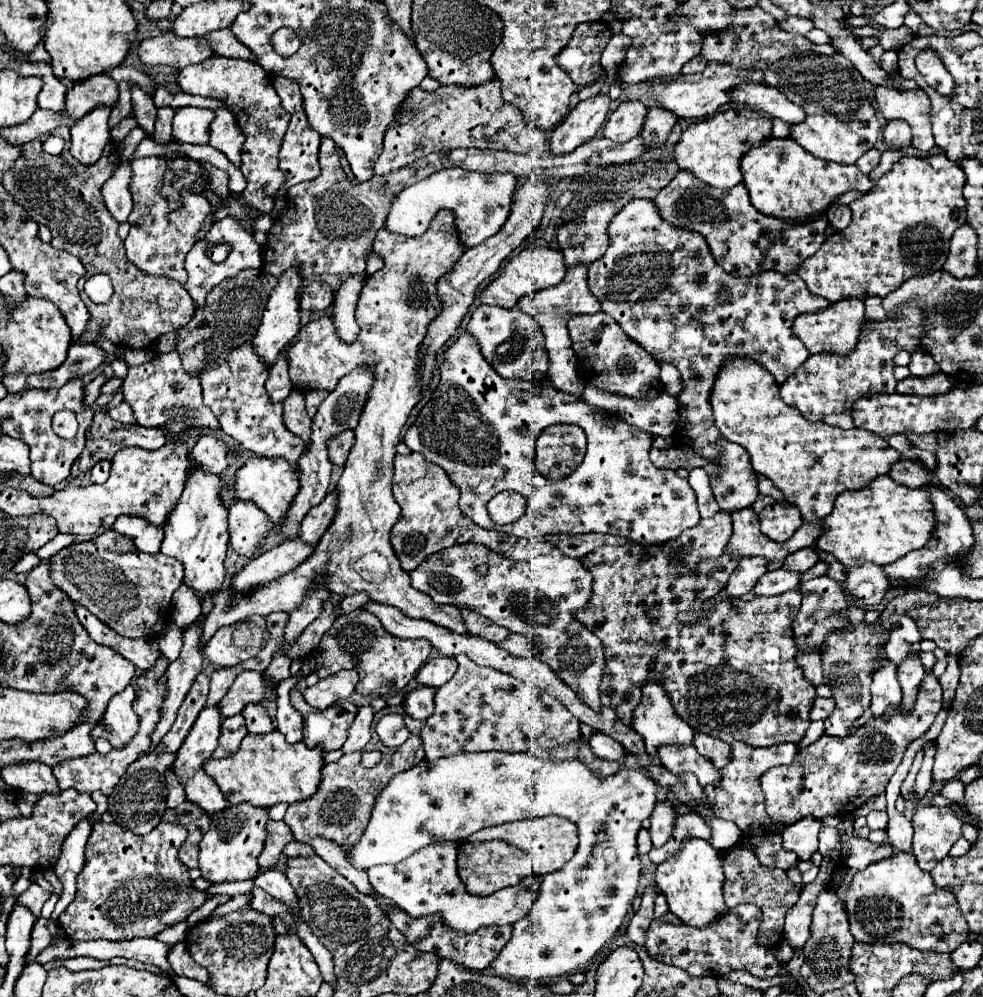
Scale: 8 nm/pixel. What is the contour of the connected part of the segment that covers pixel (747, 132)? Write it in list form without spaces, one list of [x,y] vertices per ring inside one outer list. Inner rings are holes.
[[[728,109],[706,121],[692,123],[676,145],[676,163],[680,169],[692,171],[700,181],[716,189],[732,189],[742,183],[740,159],[752,149],[772,139],[772,119],[754,109]]]

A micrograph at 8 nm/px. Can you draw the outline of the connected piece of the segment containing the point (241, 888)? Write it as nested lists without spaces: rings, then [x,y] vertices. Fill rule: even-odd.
[[[236,881],[236,883],[224,883],[224,885],[212,885],[206,889],[208,895],[226,893],[226,895],[238,895],[238,893],[250,893],[254,887],[254,881]]]

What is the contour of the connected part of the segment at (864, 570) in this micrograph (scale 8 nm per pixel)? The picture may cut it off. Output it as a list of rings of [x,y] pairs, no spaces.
[[[860,565],[856,569],[846,569],[846,581],[842,583],[848,595],[862,605],[878,605],[890,591],[890,583],[878,565]]]

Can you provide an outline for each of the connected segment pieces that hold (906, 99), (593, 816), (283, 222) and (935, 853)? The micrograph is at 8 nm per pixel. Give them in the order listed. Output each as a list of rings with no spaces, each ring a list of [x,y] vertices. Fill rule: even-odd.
[[[876,87],[874,89],[876,111],[882,113],[886,121],[900,119],[912,127],[912,145],[924,153],[934,147],[932,137],[932,105],[928,95],[922,89],[898,91],[890,87]]]
[[[502,751],[450,755],[432,761],[424,759],[406,773],[394,775],[390,783],[380,791],[372,807],[370,823],[360,841],[352,847],[346,847],[346,859],[356,869],[368,871],[374,865],[400,863],[408,855],[434,841],[464,841],[466,837],[484,827],[546,815],[568,817],[578,825],[578,851],[556,873],[544,875],[540,897],[536,899],[528,915],[512,925],[514,931],[510,941],[490,965],[494,973],[504,979],[548,981],[570,975],[574,971],[582,971],[588,961],[598,953],[598,949],[622,927],[630,903],[636,895],[642,869],[636,851],[636,835],[642,827],[642,821],[648,819],[654,811],[656,789],[658,785],[642,771],[624,767],[620,773],[616,773],[616,777],[600,779],[590,773],[588,767],[584,767],[578,759],[550,763],[526,753]]]
[[[324,137],[320,145],[322,173],[308,183],[292,185],[288,189],[288,207],[280,217],[276,217],[274,225],[268,231],[268,239],[262,253],[262,267],[276,277],[280,277],[294,263],[302,265],[304,277],[322,273],[332,273],[332,275],[364,273],[366,251],[372,247],[378,229],[384,227],[394,197],[408,185],[422,181],[424,177],[430,177],[432,173],[446,167],[460,167],[466,171],[480,171],[480,173],[510,171],[516,177],[530,175],[526,155],[508,151],[452,149],[452,151],[430,153],[428,157],[422,157],[396,173],[372,177],[372,181],[366,181],[364,185],[352,185],[340,167],[340,157],[336,153],[334,141]],[[330,193],[336,193],[338,197],[328,197]]]
[[[922,807],[912,817],[914,843],[912,851],[922,871],[930,871],[942,861],[952,845],[962,837],[962,821],[942,807]]]

